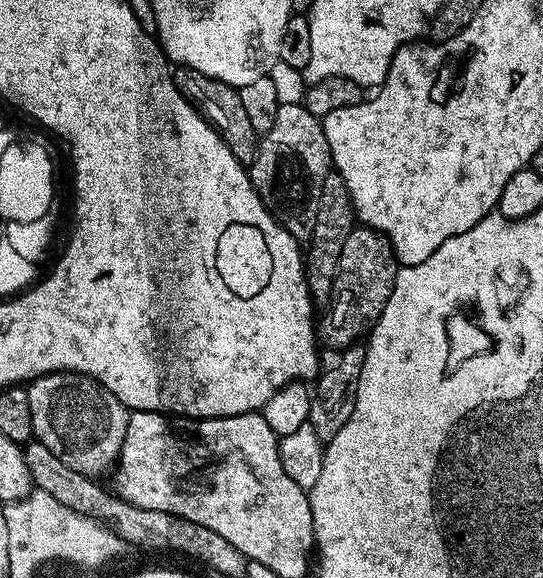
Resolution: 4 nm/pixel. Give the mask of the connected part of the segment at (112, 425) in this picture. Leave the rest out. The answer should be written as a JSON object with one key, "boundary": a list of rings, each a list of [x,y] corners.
{"boundary":[[[53,371],[49,375],[40,375],[27,387],[27,402],[31,405],[31,425],[33,439],[47,445],[67,469],[75,469],[75,473],[83,473],[90,477],[101,477],[105,470],[112,468],[117,462],[123,437],[127,433],[127,425],[131,414],[126,404],[106,389],[98,379],[80,375],[74,371]]]}

